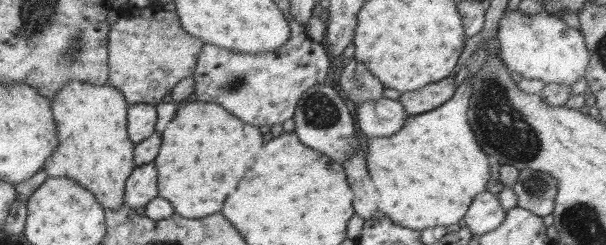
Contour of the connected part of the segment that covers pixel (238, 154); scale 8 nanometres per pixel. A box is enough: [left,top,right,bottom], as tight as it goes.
[154,99,263,217]

